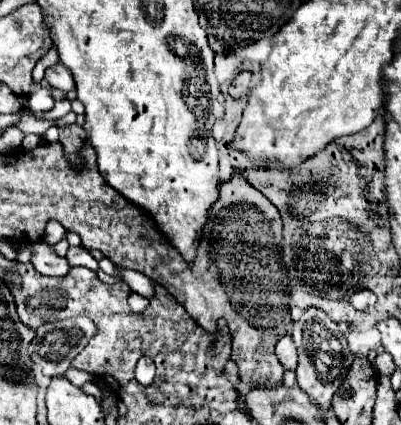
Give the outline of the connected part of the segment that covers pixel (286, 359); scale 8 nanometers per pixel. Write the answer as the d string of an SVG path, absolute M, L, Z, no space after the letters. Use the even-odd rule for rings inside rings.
M284 335L278 345L276 345L276 357L284 365L284 369L294 369L296 367L296 347L290 335Z

